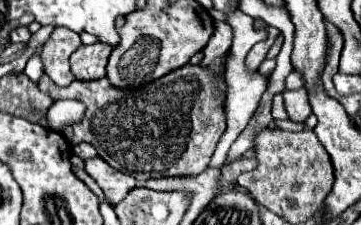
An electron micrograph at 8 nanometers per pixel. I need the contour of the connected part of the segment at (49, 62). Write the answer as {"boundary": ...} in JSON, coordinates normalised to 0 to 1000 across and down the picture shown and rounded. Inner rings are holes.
{"boundary":[[[155,120],[139,156],[139,173],[116,209],[116,271],[122,271],[122,324],[166,387],[183,387],[205,360],[205,333],[194,316],[194,244],[216,218],[216,156],[194,147],[183,120]]]}

